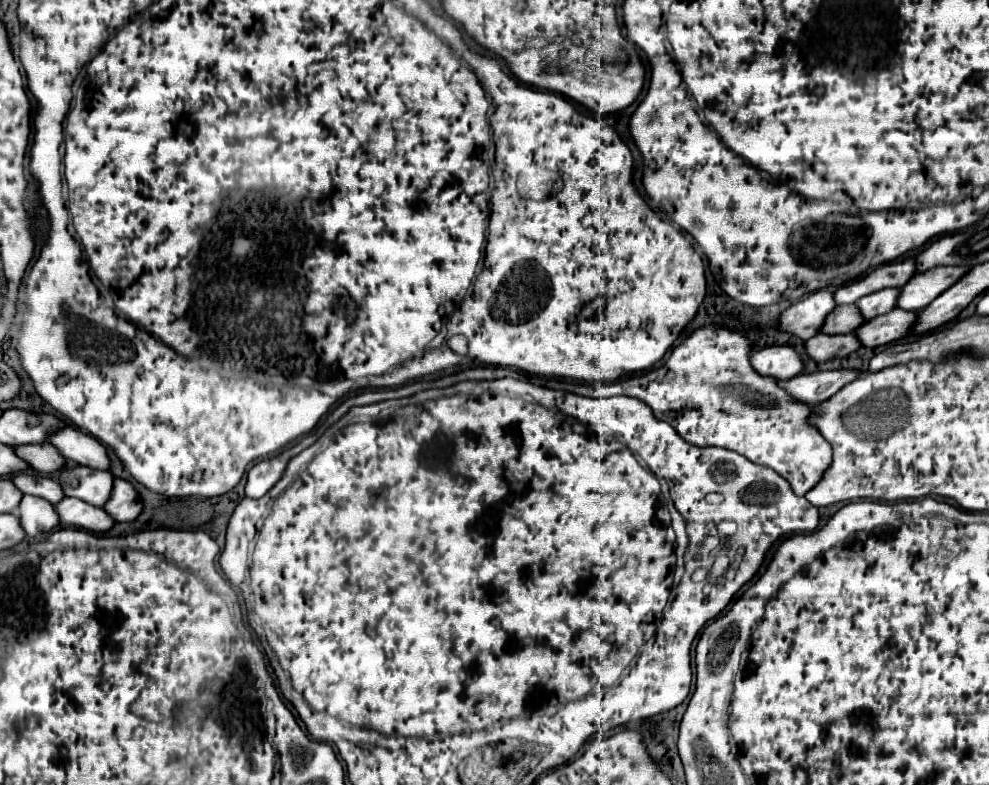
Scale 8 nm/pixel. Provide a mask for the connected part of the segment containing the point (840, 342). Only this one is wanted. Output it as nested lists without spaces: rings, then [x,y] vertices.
[[[816,334],[814,338],[806,340],[806,350],[810,358],[816,362],[826,362],[836,356],[848,356],[860,348],[858,336],[852,334]]]

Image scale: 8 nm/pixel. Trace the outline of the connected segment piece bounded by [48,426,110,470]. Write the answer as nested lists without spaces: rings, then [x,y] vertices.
[[[66,426],[64,430],[58,430],[56,434],[50,434],[50,444],[54,444],[64,458],[74,460],[80,466],[88,466],[94,470],[108,470],[110,458],[104,448],[94,436],[84,434],[78,428]]]

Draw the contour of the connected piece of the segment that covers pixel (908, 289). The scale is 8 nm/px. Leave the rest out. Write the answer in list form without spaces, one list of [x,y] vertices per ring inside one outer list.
[[[930,268],[930,272],[920,272],[902,286],[902,294],[898,298],[898,308],[920,312],[934,298],[938,298],[944,290],[948,290],[956,280],[960,280],[970,268]]]

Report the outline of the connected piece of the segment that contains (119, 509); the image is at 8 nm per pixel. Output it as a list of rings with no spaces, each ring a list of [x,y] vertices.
[[[116,478],[112,498],[106,502],[104,510],[114,516],[116,522],[132,522],[142,512],[142,498],[128,480]]]

